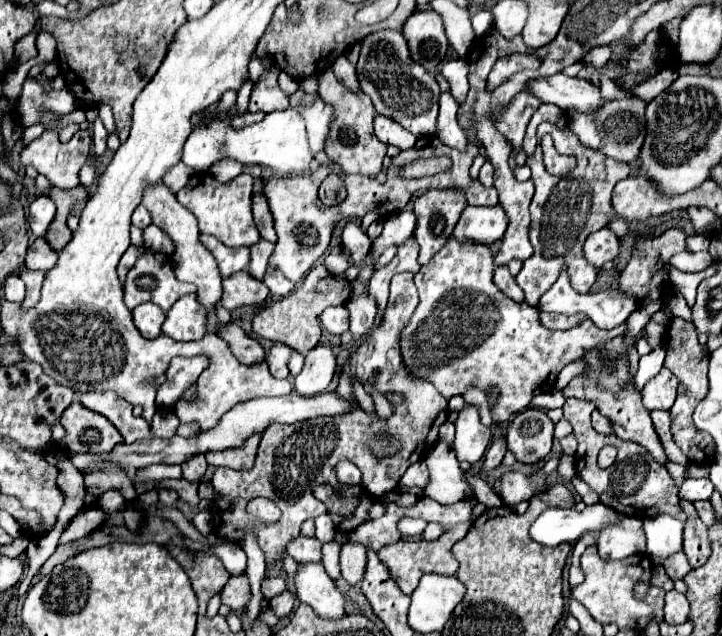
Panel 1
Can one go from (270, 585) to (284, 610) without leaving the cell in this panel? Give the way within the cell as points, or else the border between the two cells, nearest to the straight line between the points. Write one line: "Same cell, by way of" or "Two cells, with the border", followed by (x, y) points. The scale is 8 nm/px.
Two cells, with the border (269, 601), (274, 596), (280, 595), (282, 592), (284, 592), (285, 589), (287, 589)

